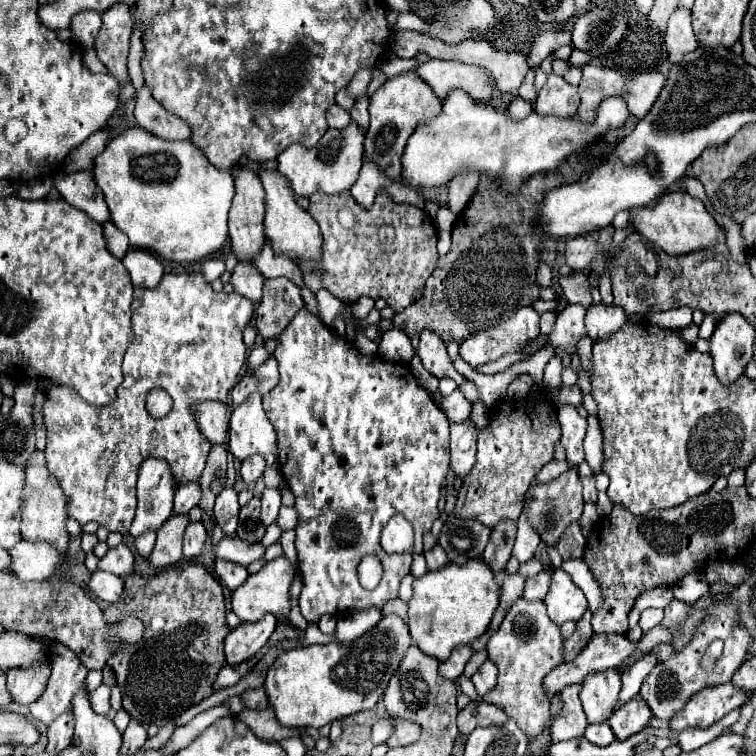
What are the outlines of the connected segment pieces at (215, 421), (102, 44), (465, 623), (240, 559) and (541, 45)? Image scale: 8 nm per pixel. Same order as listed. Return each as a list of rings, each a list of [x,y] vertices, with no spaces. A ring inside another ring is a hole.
[[[200,402],[194,410],[196,424],[200,432],[212,444],[224,444],[228,432],[228,408],[224,402]]]
[[[116,2],[102,14],[102,28],[94,40],[98,58],[106,66],[108,74],[118,80],[120,88],[130,80],[126,68],[126,58],[130,50],[130,32],[132,32],[130,10],[124,2]]]
[[[472,558],[466,564],[446,564],[442,570],[426,572],[414,578],[414,594],[408,602],[408,626],[412,640],[424,650],[434,654],[440,662],[448,658],[452,648],[460,644],[472,644],[482,636],[490,624],[490,618],[500,602],[500,586],[494,572],[480,558]]]
[[[234,536],[222,538],[218,544],[218,550],[216,550],[216,558],[224,558],[224,560],[230,560],[230,562],[236,562],[242,566],[248,566],[254,560],[260,560],[262,556],[264,556],[262,542],[248,544],[240,538],[234,538]]]
[[[552,30],[552,32],[542,32],[540,36],[536,36],[532,52],[528,54],[530,68],[540,66],[546,56],[556,52],[564,44],[572,44],[572,34],[568,30]]]

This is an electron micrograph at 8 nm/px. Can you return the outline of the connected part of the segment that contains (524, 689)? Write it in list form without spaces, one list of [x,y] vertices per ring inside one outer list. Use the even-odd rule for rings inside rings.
[[[520,598],[506,614],[500,630],[490,638],[486,650],[498,666],[498,684],[484,700],[502,706],[528,736],[538,736],[550,718],[552,706],[552,696],[544,692],[544,676],[564,662],[560,626],[548,618],[542,600],[524,602],[524,598]]]

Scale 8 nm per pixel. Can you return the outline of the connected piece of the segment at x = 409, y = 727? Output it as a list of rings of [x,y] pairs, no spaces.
[[[390,718],[392,722],[392,736],[386,740],[386,746],[402,746],[408,742],[416,742],[416,738],[420,736],[420,728],[414,722],[408,720],[400,720],[400,718]]]

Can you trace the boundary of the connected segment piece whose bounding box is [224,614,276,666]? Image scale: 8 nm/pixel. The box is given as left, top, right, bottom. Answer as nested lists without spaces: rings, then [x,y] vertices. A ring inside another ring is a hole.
[[[266,614],[258,622],[242,622],[238,628],[230,630],[224,648],[226,662],[230,666],[236,666],[252,658],[268,642],[274,628],[276,628],[276,618],[272,614]]]

